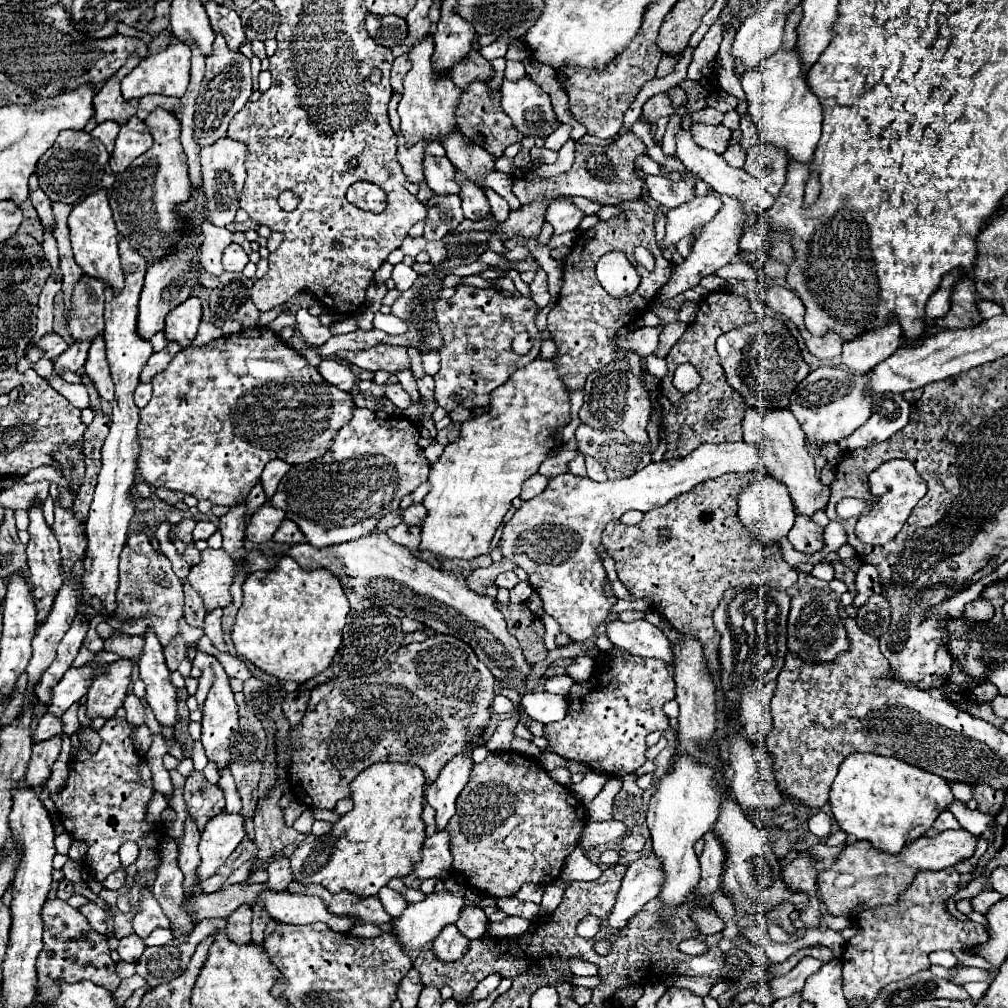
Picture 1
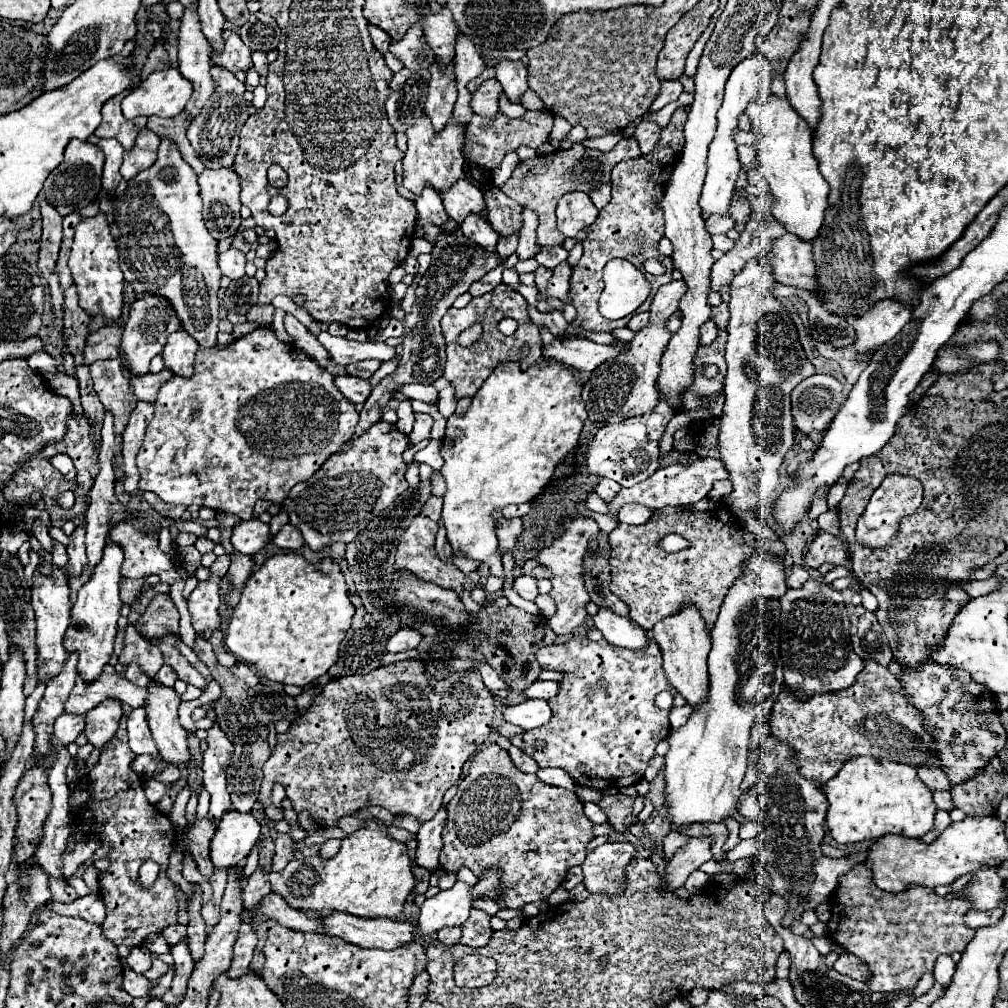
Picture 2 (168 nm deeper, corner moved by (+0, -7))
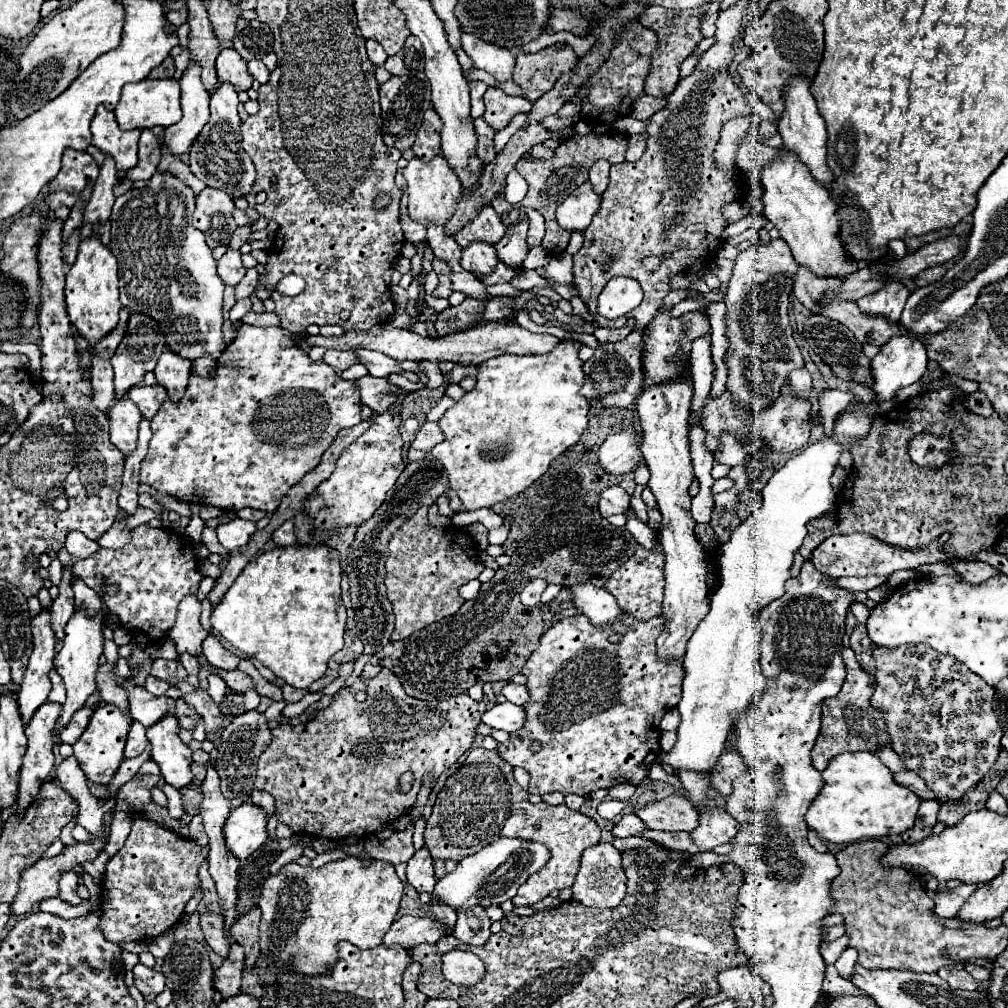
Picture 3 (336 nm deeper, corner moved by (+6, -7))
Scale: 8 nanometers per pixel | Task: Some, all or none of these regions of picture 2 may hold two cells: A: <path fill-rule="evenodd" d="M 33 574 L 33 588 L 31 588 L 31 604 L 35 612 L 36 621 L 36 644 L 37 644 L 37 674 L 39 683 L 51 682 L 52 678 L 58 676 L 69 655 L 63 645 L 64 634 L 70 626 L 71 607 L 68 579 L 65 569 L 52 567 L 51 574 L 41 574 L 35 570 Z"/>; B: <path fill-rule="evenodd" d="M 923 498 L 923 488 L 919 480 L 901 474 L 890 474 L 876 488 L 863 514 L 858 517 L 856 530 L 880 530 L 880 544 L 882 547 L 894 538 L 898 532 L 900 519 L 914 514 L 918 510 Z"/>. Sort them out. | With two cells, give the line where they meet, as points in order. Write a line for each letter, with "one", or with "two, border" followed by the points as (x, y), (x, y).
A: one
B: one

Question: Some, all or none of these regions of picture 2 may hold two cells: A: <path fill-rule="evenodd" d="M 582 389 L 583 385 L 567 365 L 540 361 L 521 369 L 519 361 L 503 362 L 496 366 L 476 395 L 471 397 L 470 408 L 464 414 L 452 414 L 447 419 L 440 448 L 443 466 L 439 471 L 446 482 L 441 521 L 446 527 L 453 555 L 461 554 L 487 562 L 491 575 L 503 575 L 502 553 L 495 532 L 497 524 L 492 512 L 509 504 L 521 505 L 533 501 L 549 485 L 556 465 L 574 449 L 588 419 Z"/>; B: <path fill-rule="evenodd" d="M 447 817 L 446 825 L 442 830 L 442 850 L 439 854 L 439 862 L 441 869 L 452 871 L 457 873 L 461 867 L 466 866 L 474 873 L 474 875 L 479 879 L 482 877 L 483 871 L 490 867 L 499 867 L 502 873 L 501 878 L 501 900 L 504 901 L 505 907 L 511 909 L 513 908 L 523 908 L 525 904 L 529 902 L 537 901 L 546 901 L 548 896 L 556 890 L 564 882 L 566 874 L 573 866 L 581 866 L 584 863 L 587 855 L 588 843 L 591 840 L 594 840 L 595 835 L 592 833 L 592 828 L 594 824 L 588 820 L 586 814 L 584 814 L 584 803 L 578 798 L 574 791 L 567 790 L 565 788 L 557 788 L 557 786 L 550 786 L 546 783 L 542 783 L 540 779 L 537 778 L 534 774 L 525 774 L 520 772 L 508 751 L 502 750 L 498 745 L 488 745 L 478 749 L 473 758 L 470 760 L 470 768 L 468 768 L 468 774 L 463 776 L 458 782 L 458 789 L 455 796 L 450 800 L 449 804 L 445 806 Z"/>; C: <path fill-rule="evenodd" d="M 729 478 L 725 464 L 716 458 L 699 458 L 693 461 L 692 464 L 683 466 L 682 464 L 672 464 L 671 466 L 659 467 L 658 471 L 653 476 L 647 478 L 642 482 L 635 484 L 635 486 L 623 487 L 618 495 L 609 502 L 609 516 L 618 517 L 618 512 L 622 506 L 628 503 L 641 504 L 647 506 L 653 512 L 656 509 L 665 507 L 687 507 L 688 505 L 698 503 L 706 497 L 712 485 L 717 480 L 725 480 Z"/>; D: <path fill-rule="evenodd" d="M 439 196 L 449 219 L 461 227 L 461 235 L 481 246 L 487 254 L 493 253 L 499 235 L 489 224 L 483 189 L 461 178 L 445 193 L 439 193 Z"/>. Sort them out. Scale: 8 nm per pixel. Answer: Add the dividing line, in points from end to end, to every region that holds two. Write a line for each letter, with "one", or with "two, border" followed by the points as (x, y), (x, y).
A: one
B: one
C: one
D: two, border (488, 221), (476, 214), (470, 214), (460, 226)

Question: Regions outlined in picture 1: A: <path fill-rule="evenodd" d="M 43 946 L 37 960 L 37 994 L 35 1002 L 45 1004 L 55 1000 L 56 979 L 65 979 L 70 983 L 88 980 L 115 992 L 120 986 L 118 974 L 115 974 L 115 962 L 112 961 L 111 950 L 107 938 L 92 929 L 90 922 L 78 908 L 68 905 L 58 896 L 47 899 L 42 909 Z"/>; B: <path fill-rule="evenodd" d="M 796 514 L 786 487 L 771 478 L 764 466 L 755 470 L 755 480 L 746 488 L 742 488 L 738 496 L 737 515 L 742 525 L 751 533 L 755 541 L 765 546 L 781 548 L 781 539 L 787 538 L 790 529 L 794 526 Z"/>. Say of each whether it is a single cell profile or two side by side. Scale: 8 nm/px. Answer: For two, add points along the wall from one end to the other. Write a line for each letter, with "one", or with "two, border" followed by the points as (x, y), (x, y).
A: one
B: one

